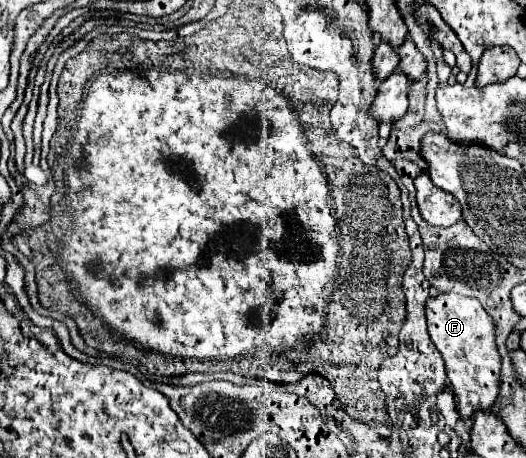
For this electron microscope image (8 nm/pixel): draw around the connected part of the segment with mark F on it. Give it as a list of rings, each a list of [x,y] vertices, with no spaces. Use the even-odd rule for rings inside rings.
[[[438,294],[426,302],[426,318],[428,332],[446,362],[446,374],[452,384],[452,392],[456,396],[456,410],[462,418],[472,418],[480,410],[488,410],[498,396],[498,374],[500,374],[500,354],[496,350],[494,340],[494,320],[482,308],[476,298],[460,296],[460,294]]]

